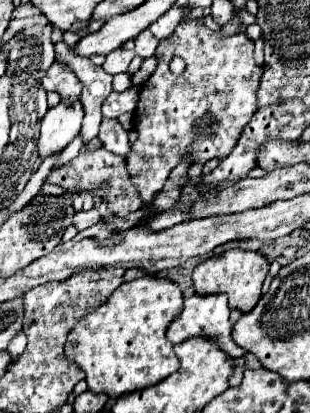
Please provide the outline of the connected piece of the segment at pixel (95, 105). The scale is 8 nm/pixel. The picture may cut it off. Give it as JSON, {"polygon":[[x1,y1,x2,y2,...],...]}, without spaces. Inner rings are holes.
{"polygon":[[63,40,55,44,55,60,61,64,67,64,67,68,83,82,83,128,81,128,81,138,83,146,87,146,93,138,99,134,99,124,101,124,101,104,105,96,111,92,111,78,101,66,95,66,89,58,77,56,71,46,67,46]]}

